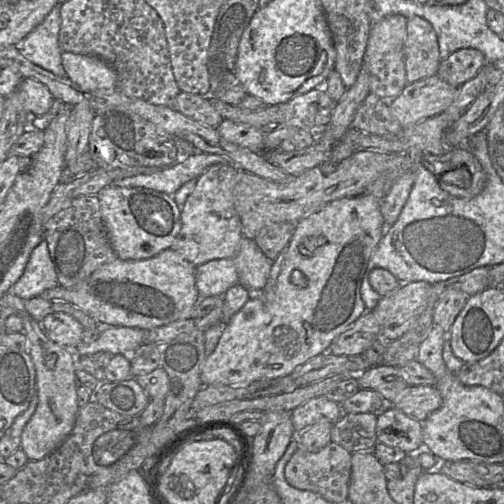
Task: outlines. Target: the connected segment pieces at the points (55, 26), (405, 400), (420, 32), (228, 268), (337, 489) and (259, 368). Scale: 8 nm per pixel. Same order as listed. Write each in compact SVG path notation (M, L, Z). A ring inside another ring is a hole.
M57 3L44 20L22 40L18 49L31 63L55 76L65 77L61 61L62 50L58 41L61 27L60 7L61 3Z
M409 385L402 390L392 403L411 418L423 422L442 404L442 397L435 386Z
M407 18L404 55L407 84L437 73L441 61L438 40L434 28L424 18Z
M219 258L196 266L195 281L201 298L206 298L208 296L223 296L231 286L239 282L239 275L232 258Z
M330 442L317 452L298 447L285 466L287 483L299 490L311 491L326 501L339 503L348 499L351 475L351 453L337 443Z
M367 193L341 198L327 203L295 224L274 286L271 290L252 293L249 300L224 325L217 346L207 355L203 364L202 386L248 386L260 379L281 378L291 374L310 358L328 352L334 339L366 312L361 297L361 283L369 260L387 228L380 211L380 202L381 199ZM320 234L326 242L313 253L303 256L299 252L299 246L306 238ZM294 270L304 275L304 285L298 286L292 282Z

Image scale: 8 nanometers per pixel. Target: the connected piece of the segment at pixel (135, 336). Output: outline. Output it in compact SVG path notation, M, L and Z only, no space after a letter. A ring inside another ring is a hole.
M98 322L98 327L95 329L100 330L98 339L92 343L81 341L72 349L76 356L92 355L97 352L129 355L146 343L146 331L148 331L135 327L112 326L102 322Z

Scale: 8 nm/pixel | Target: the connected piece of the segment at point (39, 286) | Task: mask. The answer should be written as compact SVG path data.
M43 239L31 252L23 274L8 292L27 300L40 296L45 290L57 285L55 268L47 243Z

